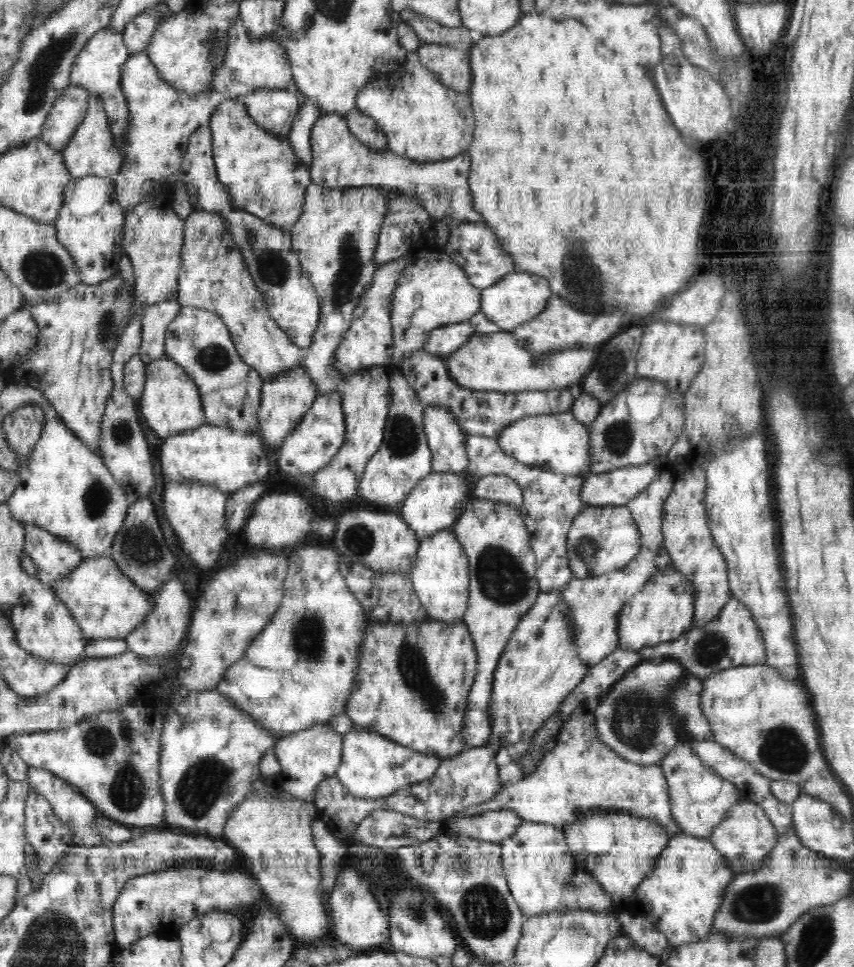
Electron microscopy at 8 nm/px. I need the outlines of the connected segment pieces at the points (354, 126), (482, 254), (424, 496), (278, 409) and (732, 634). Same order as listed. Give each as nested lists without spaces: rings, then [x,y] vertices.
[[[353,108],[344,114],[344,117],[347,120],[349,131],[362,144],[378,152],[389,150],[386,133],[371,116]]]
[[[482,221],[462,223],[449,232],[444,248],[450,258],[467,274],[472,286],[483,289],[496,284],[506,274],[516,271],[514,261],[500,249],[500,241],[492,229]]]
[[[432,472],[425,476],[412,492],[401,502],[398,510],[399,515],[406,524],[409,524],[415,539],[422,543],[422,540],[430,538],[432,534],[440,530],[452,529],[453,524],[459,519],[464,509],[472,502],[472,488],[476,484],[476,478],[464,472]]]
[[[302,366],[284,371],[270,381],[264,381],[261,388],[260,408],[257,414],[264,444],[271,446],[277,452],[283,440],[294,430],[295,426],[298,426],[299,420],[313,405],[318,395],[316,384]]]
[[[733,597],[718,612],[718,616],[702,628],[690,628],[676,640],[644,647],[637,653],[643,661],[660,656],[666,661],[679,662],[687,674],[700,679],[726,671],[728,668],[765,664],[767,658],[761,632],[751,612],[745,604]]]

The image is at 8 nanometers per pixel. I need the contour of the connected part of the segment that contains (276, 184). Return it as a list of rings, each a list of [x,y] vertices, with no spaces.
[[[240,99],[221,102],[214,109],[208,125],[213,136],[213,159],[217,176],[228,190],[233,205],[276,228],[290,232],[302,215],[305,193],[312,182],[309,167],[295,155],[287,139],[278,138],[258,126]]]

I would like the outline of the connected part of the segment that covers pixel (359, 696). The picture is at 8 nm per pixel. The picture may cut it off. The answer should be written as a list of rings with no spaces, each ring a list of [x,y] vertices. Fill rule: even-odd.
[[[431,619],[422,624],[367,624],[358,651],[358,672],[344,713],[354,728],[388,737],[420,753],[434,753],[440,760],[468,749],[463,742],[468,696],[477,676],[477,654],[466,623],[450,624]]]

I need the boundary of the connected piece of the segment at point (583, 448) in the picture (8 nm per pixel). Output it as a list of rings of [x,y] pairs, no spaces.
[[[571,411],[549,415],[528,415],[509,424],[497,436],[500,448],[515,460],[531,467],[584,477],[590,466],[588,427],[578,422]]]

